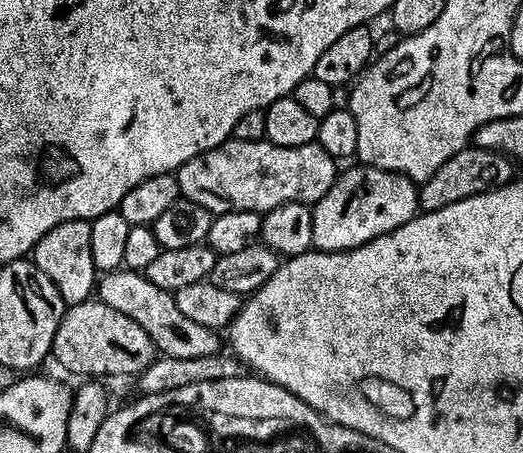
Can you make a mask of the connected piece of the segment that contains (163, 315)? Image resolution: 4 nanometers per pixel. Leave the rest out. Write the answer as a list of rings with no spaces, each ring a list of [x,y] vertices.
[[[125,268],[103,273],[96,282],[96,298],[140,324],[148,332],[159,355],[176,360],[196,360],[196,356],[219,353],[219,331],[204,328],[204,324],[196,324],[196,320],[181,314],[180,308],[176,308],[173,293],[156,288],[145,273]]]

